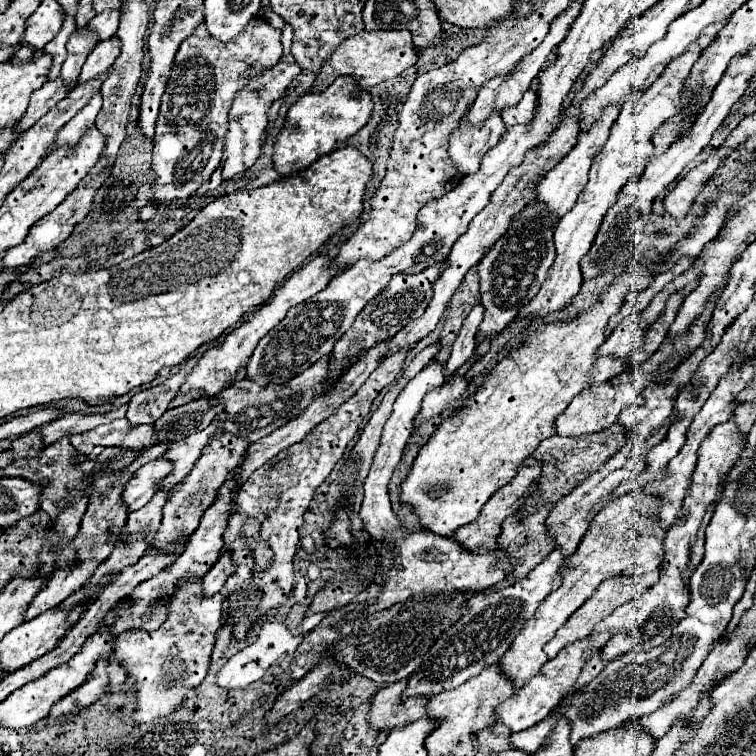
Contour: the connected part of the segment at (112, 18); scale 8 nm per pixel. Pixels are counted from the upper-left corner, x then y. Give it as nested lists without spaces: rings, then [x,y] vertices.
[[[106,9],[106,11],[102,11],[100,15],[96,15],[96,17],[88,23],[88,31],[96,33],[96,35],[98,35],[98,41],[104,41],[104,39],[116,35],[118,19],[120,19],[120,11]]]

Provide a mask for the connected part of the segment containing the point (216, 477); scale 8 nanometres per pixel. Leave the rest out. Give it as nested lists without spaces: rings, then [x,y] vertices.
[[[218,429],[212,435],[210,443],[204,447],[200,459],[196,461],[192,473],[188,473],[184,477],[184,481],[180,481],[180,485],[174,485],[166,505],[162,507],[162,525],[160,525],[158,533],[154,535],[154,539],[150,541],[150,549],[160,549],[164,553],[174,553],[178,539],[182,535],[188,537],[198,527],[204,511],[212,505],[212,501],[216,501],[218,487],[228,477],[228,473],[238,465],[238,461],[242,459],[242,455],[246,451],[246,445],[248,445],[248,441],[232,437],[224,429]]]

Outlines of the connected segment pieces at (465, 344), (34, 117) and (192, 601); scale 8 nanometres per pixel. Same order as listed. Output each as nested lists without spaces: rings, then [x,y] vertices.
[[[476,303],[470,311],[470,315],[464,319],[464,325],[452,345],[452,355],[450,359],[446,361],[446,379],[450,381],[450,377],[454,377],[456,369],[462,367],[466,361],[470,361],[474,357],[474,349],[476,349],[476,331],[478,331],[478,325],[484,317],[484,307],[480,303]]]
[[[60,79],[56,81],[46,81],[46,85],[42,85],[40,89],[36,89],[30,95],[30,105],[24,113],[24,117],[18,121],[18,127],[14,129],[14,135],[24,133],[26,129],[30,129],[40,117],[44,117],[52,107],[56,107],[56,103],[66,95],[64,83]]]
[[[182,583],[180,589],[168,597],[168,619],[156,631],[126,631],[116,639],[114,659],[124,667],[134,681],[136,709],[132,719],[136,723],[150,723],[158,717],[174,713],[182,707],[186,693],[196,689],[208,671],[216,629],[220,627],[224,595],[216,593],[210,599],[202,599],[200,583]]]

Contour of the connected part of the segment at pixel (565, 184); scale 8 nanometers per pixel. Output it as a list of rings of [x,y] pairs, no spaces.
[[[608,107],[608,109],[604,109],[602,117],[592,125],[592,129],[590,129],[588,133],[582,133],[582,135],[578,137],[578,143],[570,149],[570,153],[568,153],[552,171],[548,171],[548,173],[542,177],[542,181],[538,181],[538,185],[536,185],[536,199],[538,199],[538,201],[550,211],[550,215],[554,215],[556,219],[564,217],[564,215],[572,209],[572,205],[576,203],[580,191],[584,189],[584,185],[586,185],[586,181],[588,181],[588,171],[590,171],[590,165],[592,165],[592,159],[598,155],[598,151],[600,151],[602,145],[606,143],[606,139],[608,139],[608,135],[610,135],[610,127],[612,127],[612,123],[616,121],[618,113],[620,113],[620,107]]]

